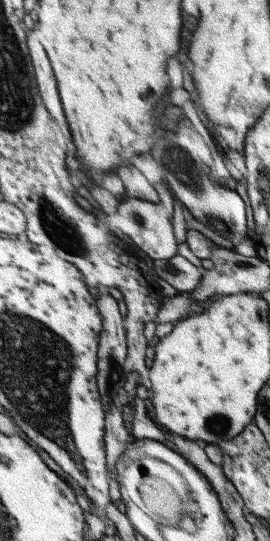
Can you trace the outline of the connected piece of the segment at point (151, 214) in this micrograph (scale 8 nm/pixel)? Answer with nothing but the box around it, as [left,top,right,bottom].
[114,194,178,260]

